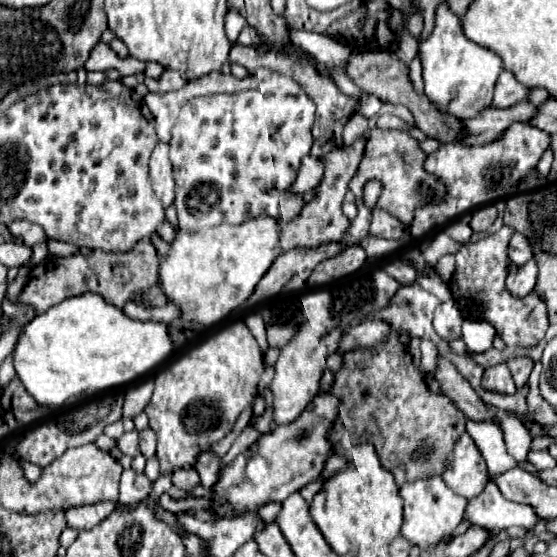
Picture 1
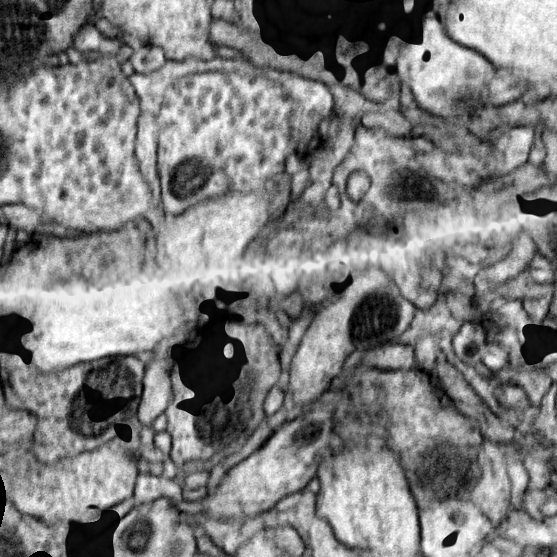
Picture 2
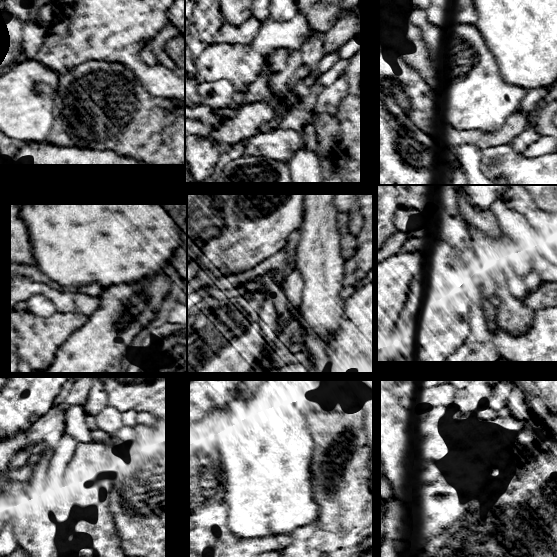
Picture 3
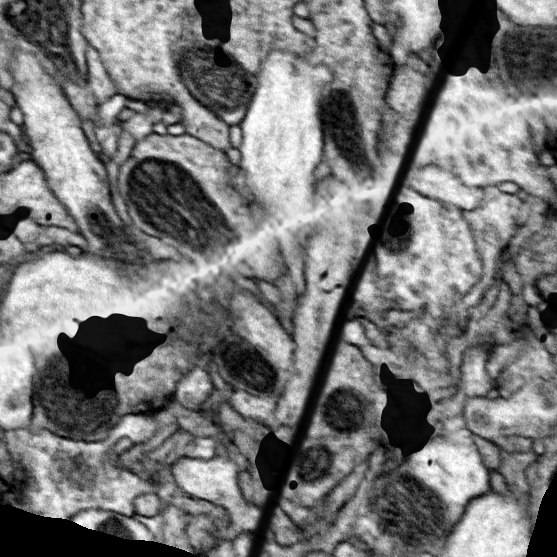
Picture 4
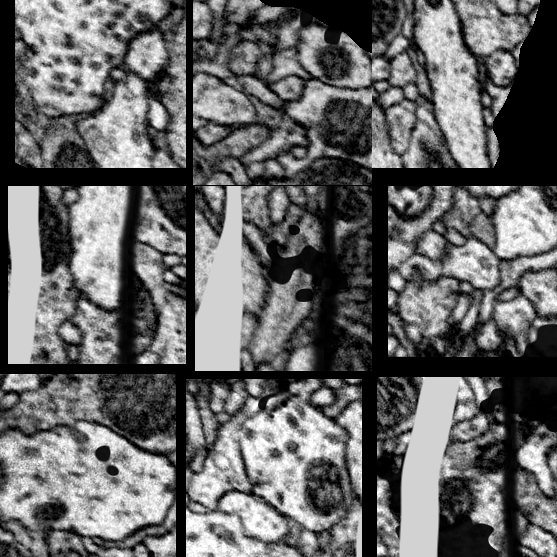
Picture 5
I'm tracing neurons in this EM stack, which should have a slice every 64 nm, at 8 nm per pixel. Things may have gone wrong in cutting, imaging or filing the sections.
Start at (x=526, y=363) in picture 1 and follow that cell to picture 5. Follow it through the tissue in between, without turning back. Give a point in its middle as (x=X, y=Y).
(x=290, y=88)

